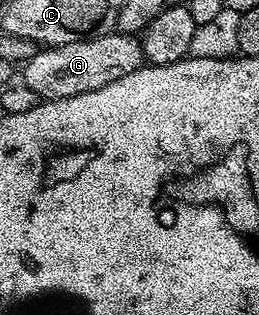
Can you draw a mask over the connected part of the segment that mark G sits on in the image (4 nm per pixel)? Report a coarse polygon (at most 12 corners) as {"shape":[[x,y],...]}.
{"shape":[[104,33],[38,48],[19,69],[41,101],[142,68],[140,40]]}

